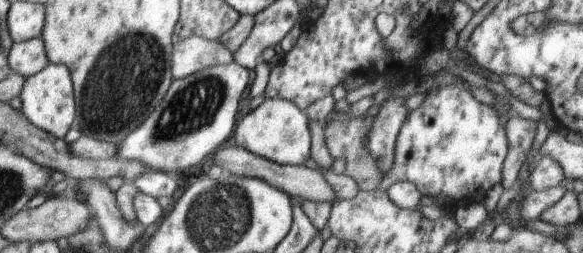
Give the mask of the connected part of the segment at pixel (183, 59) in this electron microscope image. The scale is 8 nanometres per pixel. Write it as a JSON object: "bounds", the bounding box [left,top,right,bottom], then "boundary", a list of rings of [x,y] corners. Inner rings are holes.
{"bounds":[172,36,234,79],"boundary":[[[192,36],[173,44],[172,73],[182,79],[215,65],[226,65],[234,55],[218,40]]]}

